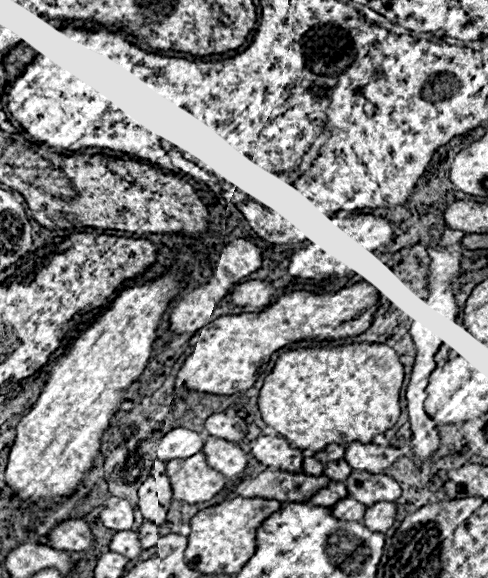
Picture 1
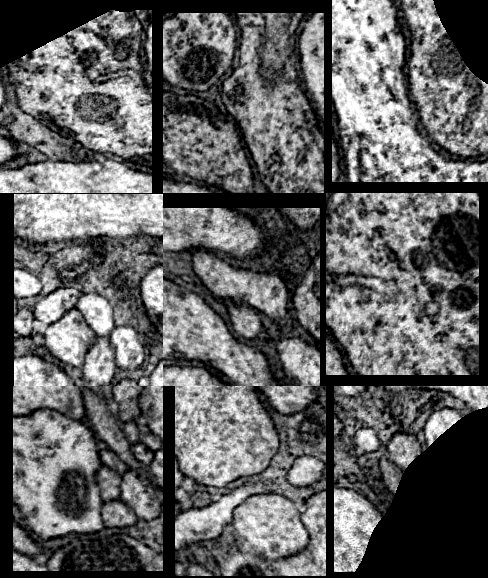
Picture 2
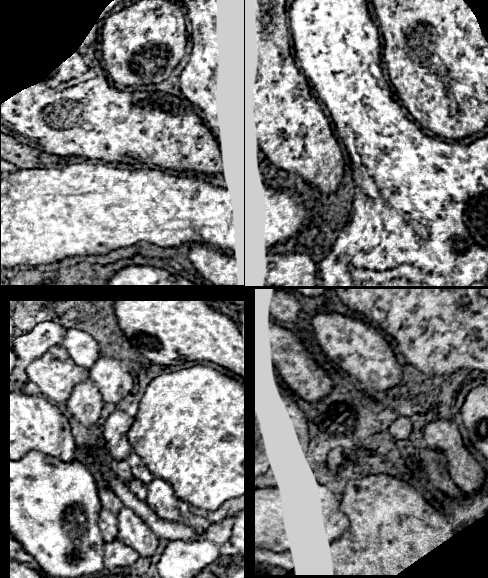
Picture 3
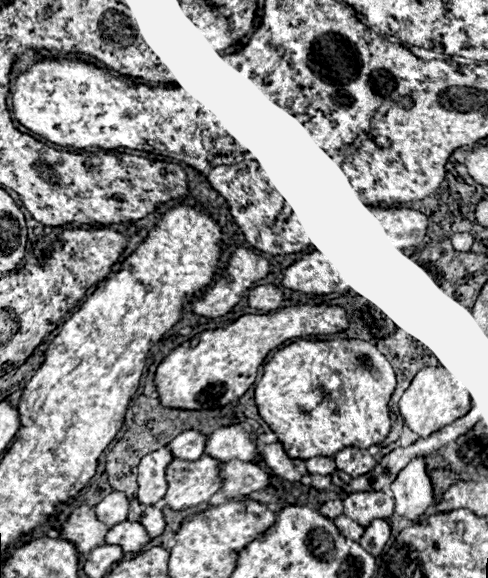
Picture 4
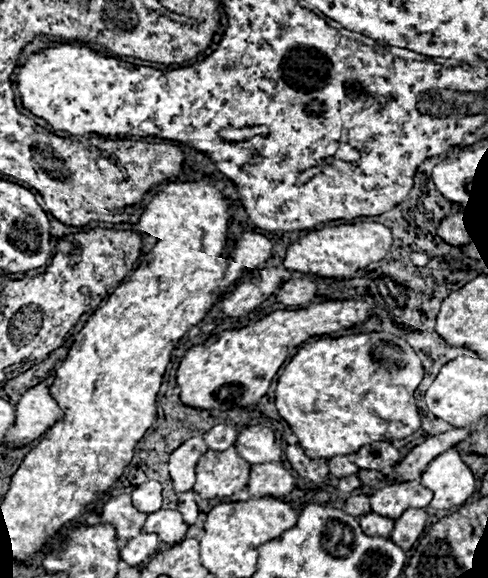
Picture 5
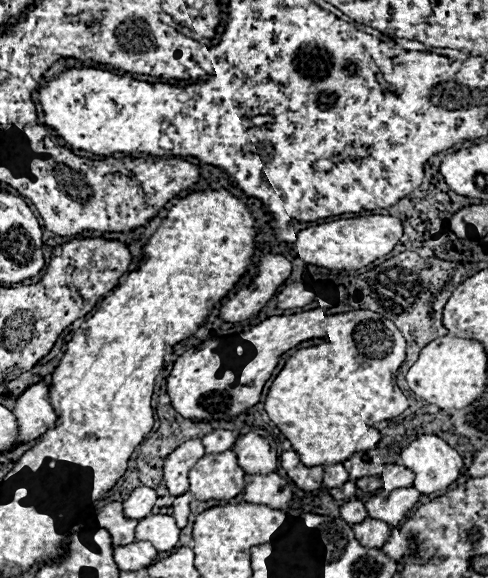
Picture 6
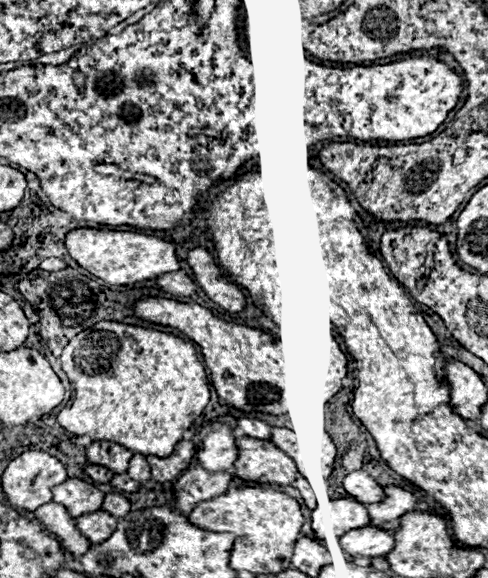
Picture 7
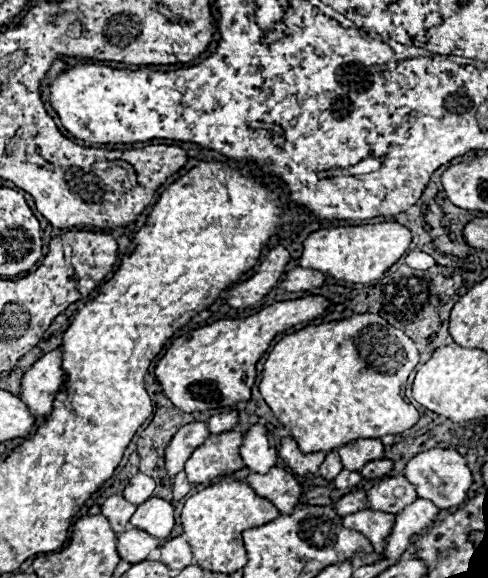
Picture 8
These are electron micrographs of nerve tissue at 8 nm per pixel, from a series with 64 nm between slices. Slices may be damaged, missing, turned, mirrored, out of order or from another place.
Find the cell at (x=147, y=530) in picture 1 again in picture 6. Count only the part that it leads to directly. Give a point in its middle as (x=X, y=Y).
(x=181, y=505)

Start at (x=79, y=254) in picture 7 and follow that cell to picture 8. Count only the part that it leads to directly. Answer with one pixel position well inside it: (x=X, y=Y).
(x=353, y=254)

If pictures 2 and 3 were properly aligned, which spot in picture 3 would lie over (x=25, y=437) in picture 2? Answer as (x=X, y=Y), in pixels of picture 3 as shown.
(x=21, y=484)

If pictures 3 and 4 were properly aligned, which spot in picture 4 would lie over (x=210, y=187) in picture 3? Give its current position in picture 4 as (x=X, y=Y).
(x=142, y=258)

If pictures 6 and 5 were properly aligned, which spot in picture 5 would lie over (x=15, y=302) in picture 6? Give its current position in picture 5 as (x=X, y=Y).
(x=23, y=296)

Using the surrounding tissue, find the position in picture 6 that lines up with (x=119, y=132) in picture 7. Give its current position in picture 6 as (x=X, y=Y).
(x=343, y=117)

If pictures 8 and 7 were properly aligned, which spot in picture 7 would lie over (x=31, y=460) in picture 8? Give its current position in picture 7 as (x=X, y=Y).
(x=478, y=456)

